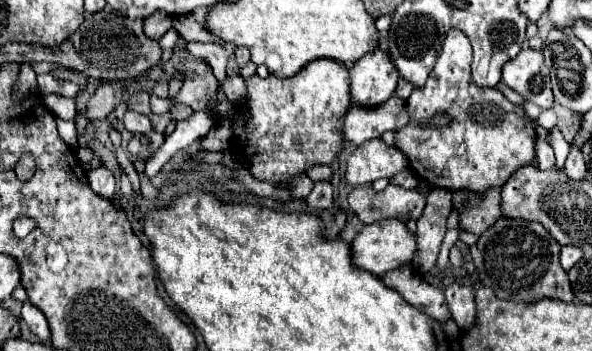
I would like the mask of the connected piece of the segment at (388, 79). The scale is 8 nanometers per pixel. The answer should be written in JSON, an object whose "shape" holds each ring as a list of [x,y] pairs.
{"shape":[[[377,48],[351,66],[351,98],[361,106],[377,106],[389,100],[397,88],[399,76],[389,60],[389,52]]]}

